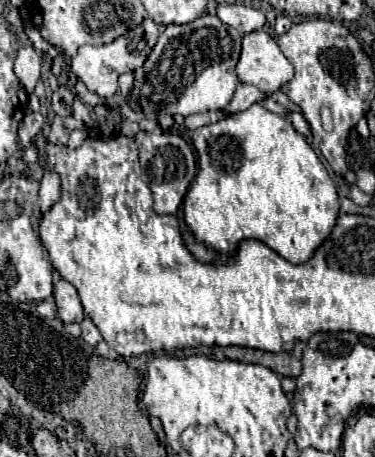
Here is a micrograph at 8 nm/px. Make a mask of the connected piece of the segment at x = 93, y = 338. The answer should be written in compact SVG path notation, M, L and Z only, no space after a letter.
M88 316L80 322L80 328L82 328L82 338L84 338L88 344L96 346L96 344L102 340L102 336L100 336L98 328L94 326L94 322L92 322Z

